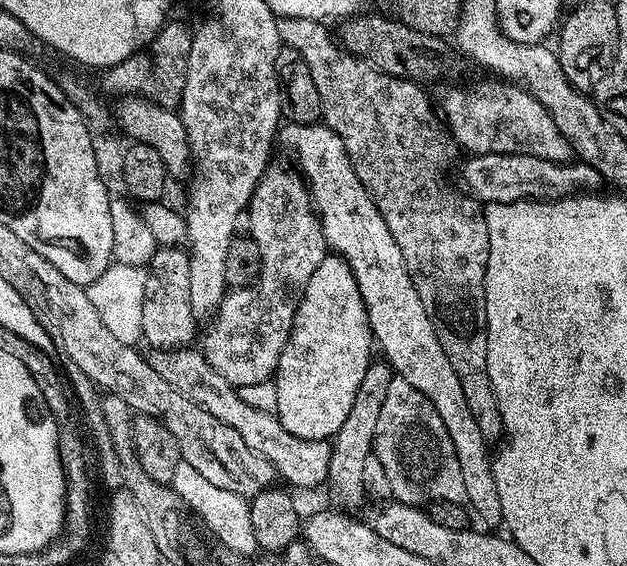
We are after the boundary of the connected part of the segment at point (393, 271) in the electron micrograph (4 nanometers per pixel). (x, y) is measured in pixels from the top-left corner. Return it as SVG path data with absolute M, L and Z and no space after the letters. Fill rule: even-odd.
M286 124L280 130L280 142L286 146L294 146L294 150L298 153L297 169L303 179L308 183L310 196L313 199L314 209L318 215L319 222L322 223L323 235L326 238L326 245L339 258L344 259L350 265L350 271L356 276L356 284L360 288L360 296L366 305L368 318L370 320L370 330L374 333L377 349L386 352L385 361L388 363L395 375L404 380L408 380L408 384L412 384L412 388L416 388L420 392L424 392L424 396L428 396L428 400L432 400L432 406L436 408L436 412L440 412L440 420L444 420L444 428L448 428L448 436L452 448L456 452L456 460L460 460L460 476L464 480L464 492L466 493L466 502L469 509L473 511L482 522L487 522L487 527L494 528L494 525L499 525L502 522L502 509L500 508L500 492L496 492L496 478L492 476L492 450L484 440L484 436L480 432L480 424L476 424L476 416L472 416L472 408L468 408L468 400L464 400L464 392L460 388L460 380L456 377L456 371L452 368L452 364L448 364L448 356L444 356L444 348L440 348L440 340L434 331L432 320L428 316L428 312L424 312L424 304L420 304L420 292L416 292L416 288L412 284L412 276L408 276L408 268L404 264L404 252L400 252L400 244L396 244L396 240L392 237L392 232L388 232L388 224L384 224L384 216L380 216L380 212L376 208L376 204L370 198L369 192L364 188L364 184L360 184L360 176L356 176L356 172L352 168L352 164L348 160L348 152L344 148L342 138L336 136L336 132L332 132L330 127L325 124L311 124L308 126L300 126L297 124Z

